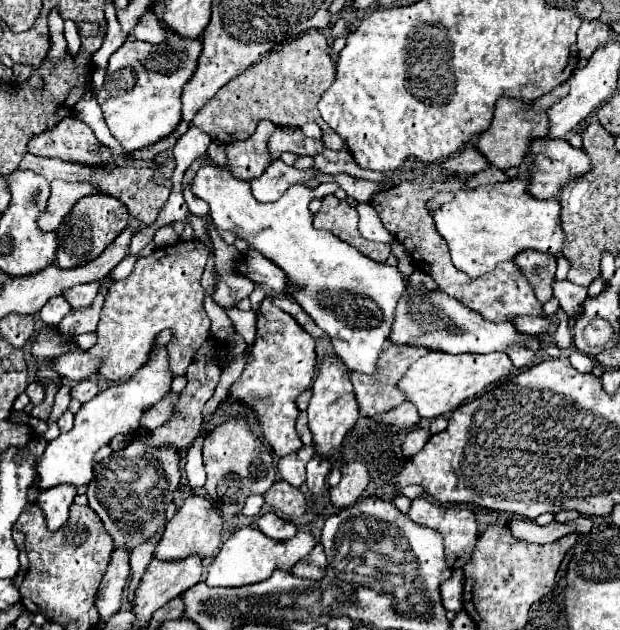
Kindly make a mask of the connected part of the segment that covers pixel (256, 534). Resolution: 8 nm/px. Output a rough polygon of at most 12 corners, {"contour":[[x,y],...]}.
{"contour":[[236,530],[208,566],[208,586],[246,586],[292,570],[310,532],[280,542]]}

